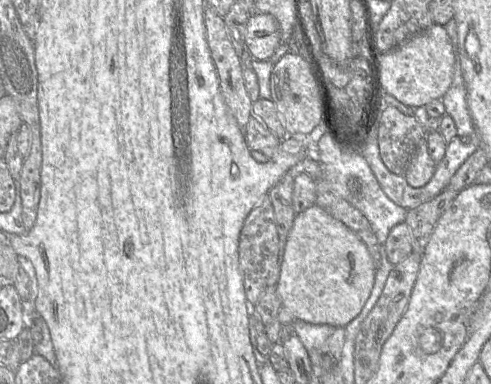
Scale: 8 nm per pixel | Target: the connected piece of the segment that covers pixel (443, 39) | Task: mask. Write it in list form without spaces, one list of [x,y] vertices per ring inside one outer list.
[[[432,24],[422,32],[381,55],[381,87],[401,103],[420,107],[441,100],[449,89],[454,73],[454,46],[442,25]]]

